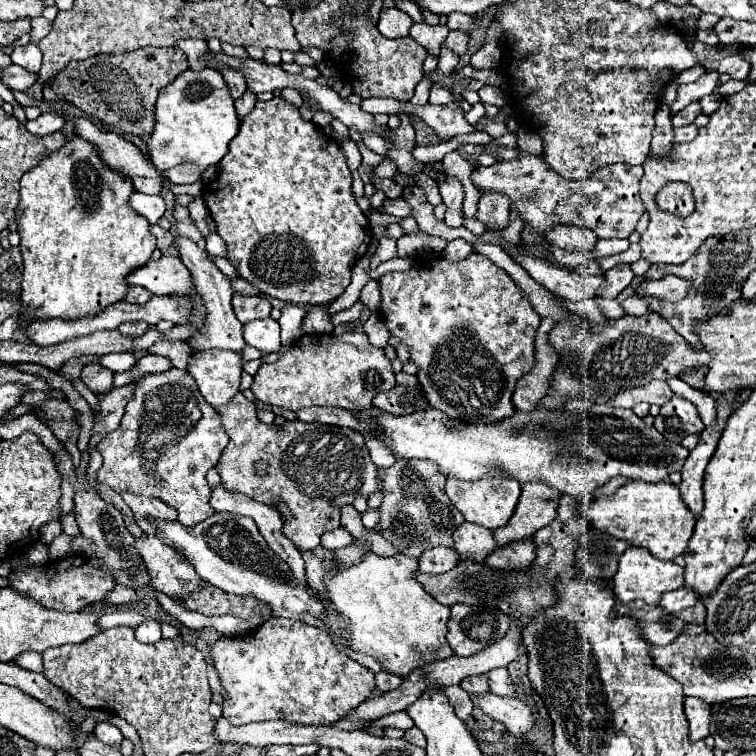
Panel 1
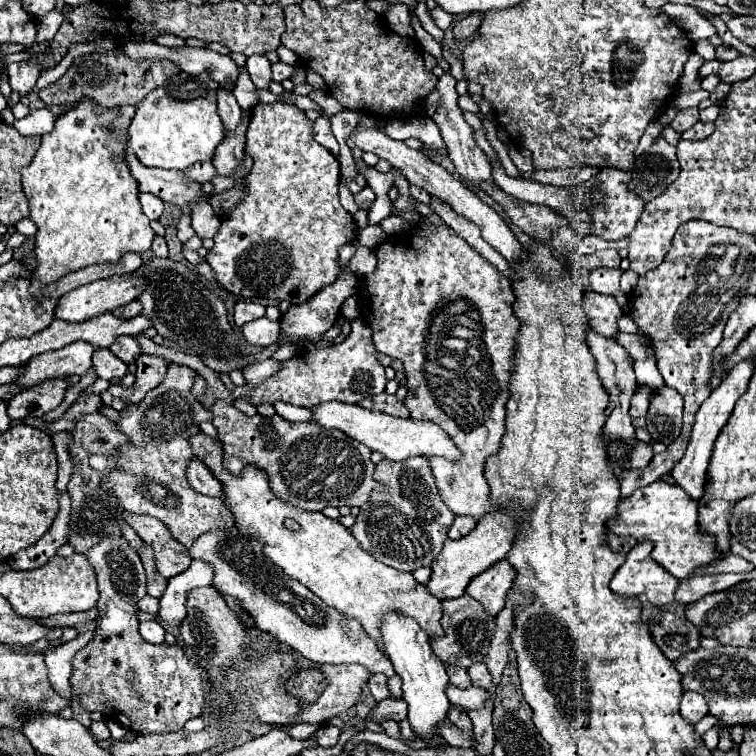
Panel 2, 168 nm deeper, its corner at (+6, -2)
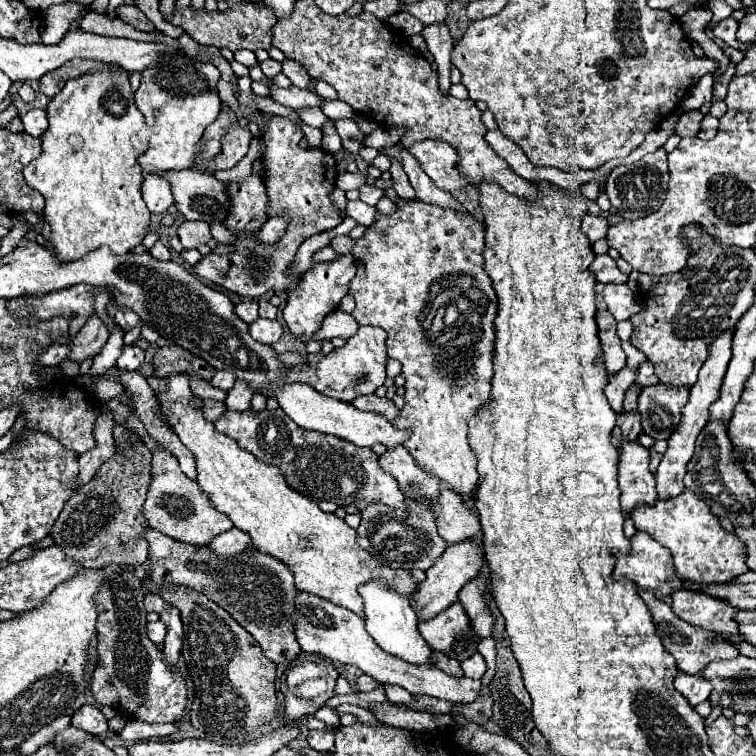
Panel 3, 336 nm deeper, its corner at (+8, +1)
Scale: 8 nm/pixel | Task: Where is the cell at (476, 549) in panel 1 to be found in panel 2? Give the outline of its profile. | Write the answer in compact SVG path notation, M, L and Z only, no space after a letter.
M464 515L462 517L456 517L454 523L448 529L448 537L450 539L460 539L460 537L468 535L476 527L476 521L478 519L474 519L474 517L464 517Z

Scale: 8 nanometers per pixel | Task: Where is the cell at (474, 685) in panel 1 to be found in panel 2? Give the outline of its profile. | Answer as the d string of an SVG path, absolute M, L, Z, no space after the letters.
M448 665L448 667L446 667L446 673L448 673L448 677L450 677L450 683L456 685L456 687L460 687L460 689L466 689L466 687L472 685L472 681L470 681L470 677L468 677L468 673L466 673L464 667Z

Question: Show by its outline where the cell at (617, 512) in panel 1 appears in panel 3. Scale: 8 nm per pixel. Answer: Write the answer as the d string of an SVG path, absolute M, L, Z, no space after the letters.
M688 490L678 498L656 500L654 506L636 508L632 512L632 522L636 530L648 532L672 552L676 576L680 578L702 584L726 584L748 572L746 544L734 532L726 532L710 512L708 504Z

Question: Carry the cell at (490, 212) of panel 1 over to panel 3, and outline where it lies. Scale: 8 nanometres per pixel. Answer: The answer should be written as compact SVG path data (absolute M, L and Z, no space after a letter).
M430 24L422 30L422 36L428 44L428 50L434 56L434 62L438 64L438 82L440 90L446 94L450 88L450 52L454 48L454 40L450 36L450 30L446 24Z

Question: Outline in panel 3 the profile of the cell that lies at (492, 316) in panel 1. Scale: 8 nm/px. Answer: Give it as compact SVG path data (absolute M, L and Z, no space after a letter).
M398 200L398 210L390 216L376 212L366 234L350 248L350 254L356 258L357 274L348 284L348 294L354 296L356 304L356 310L352 312L356 322L384 328L388 334L388 356L390 346L394 344L392 352L398 354L396 360L402 364L406 404L394 420L398 430L410 432L410 438L404 440L402 446L426 472L440 478L446 488L470 500L478 484L478 460L468 446L468 418L472 418L490 396L494 348L492 320L498 304L492 280L482 266L482 250L484 224L472 214L462 216L462 212L454 212L452 208L440 208L420 200Z

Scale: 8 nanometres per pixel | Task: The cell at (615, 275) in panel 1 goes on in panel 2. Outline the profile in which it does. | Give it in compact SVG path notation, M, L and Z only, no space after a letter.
M596 291L584 293L584 311L588 315L588 323L606 337L616 337L618 325L616 317L622 313L614 295L600 295Z

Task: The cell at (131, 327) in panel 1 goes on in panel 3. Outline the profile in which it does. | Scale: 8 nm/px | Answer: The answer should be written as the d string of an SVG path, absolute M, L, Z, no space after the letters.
M132 344L132 346L122 348L122 354L120 354L116 366L120 370L138 370L142 362L144 362L144 352Z

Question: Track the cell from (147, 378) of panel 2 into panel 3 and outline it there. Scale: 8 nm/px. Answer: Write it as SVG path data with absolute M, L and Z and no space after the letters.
M172 344L166 348L160 348L154 356L154 374L158 378L164 378L172 372L194 372L204 380L210 380L216 372L216 368L212 368L206 360L194 356L192 352L188 352L186 348Z

